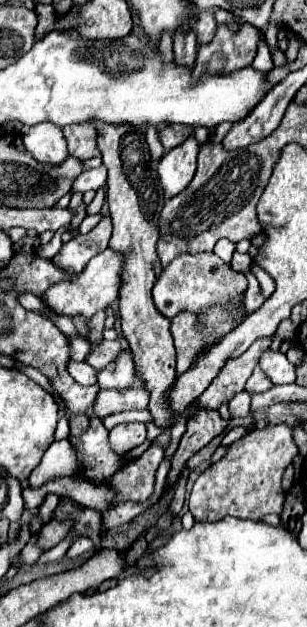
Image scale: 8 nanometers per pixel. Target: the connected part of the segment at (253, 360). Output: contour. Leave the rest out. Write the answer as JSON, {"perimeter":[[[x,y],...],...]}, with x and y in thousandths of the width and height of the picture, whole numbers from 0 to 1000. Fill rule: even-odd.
{"perimeter":[[[886,536],[844,539],[798,565],[785,565],[779,571],[739,574],[733,584],[713,590],[707,603],[694,603],[687,612],[674,616],[674,622],[642,635],[648,648],[707,654],[726,641],[752,638],[765,628],[779,628],[798,619],[798,609],[818,600],[850,561],[876,555],[883,547]]]}

